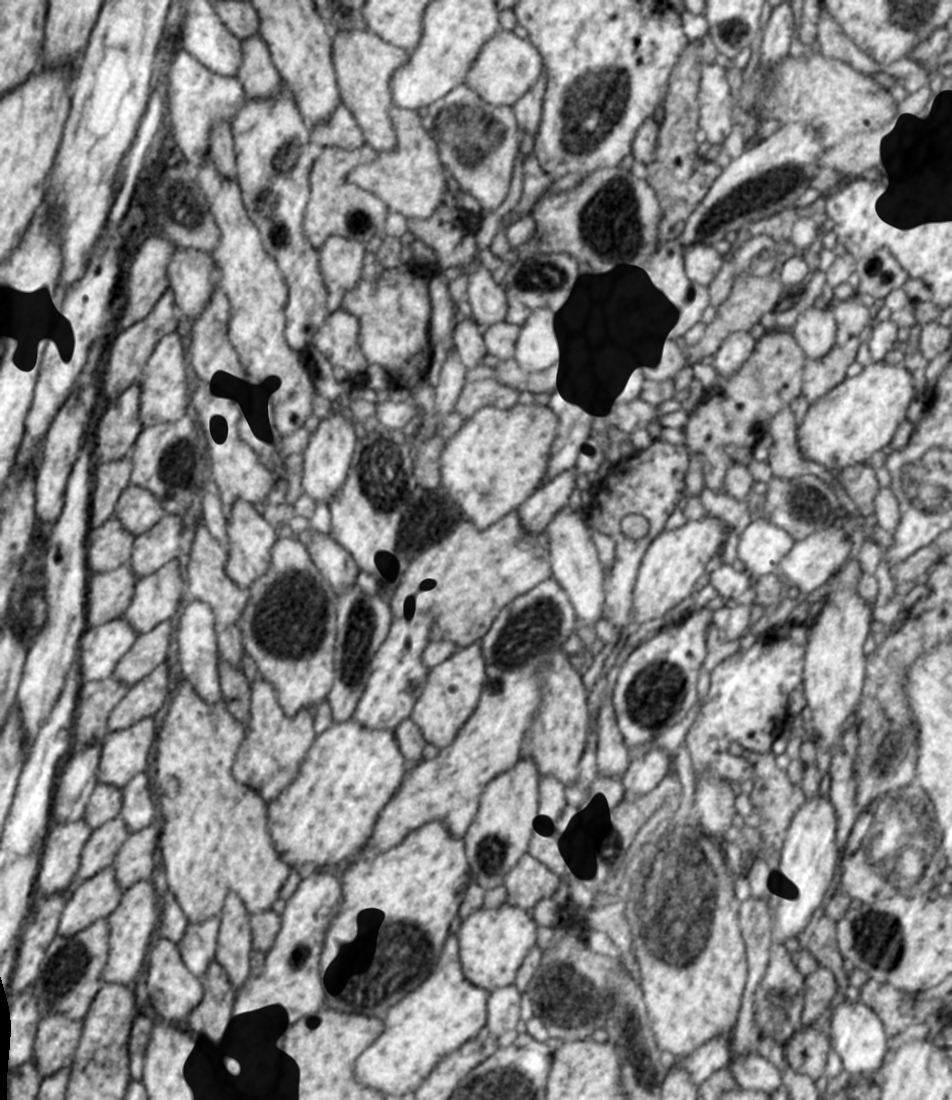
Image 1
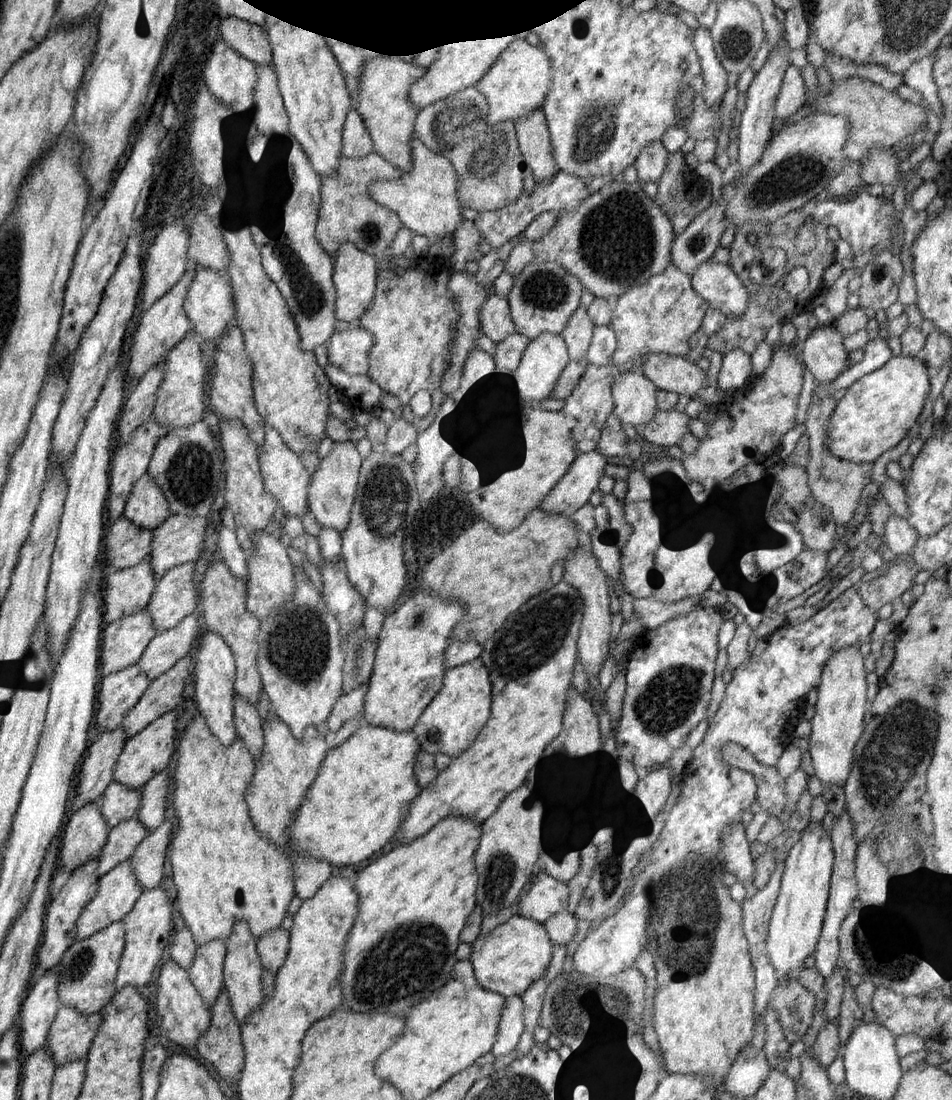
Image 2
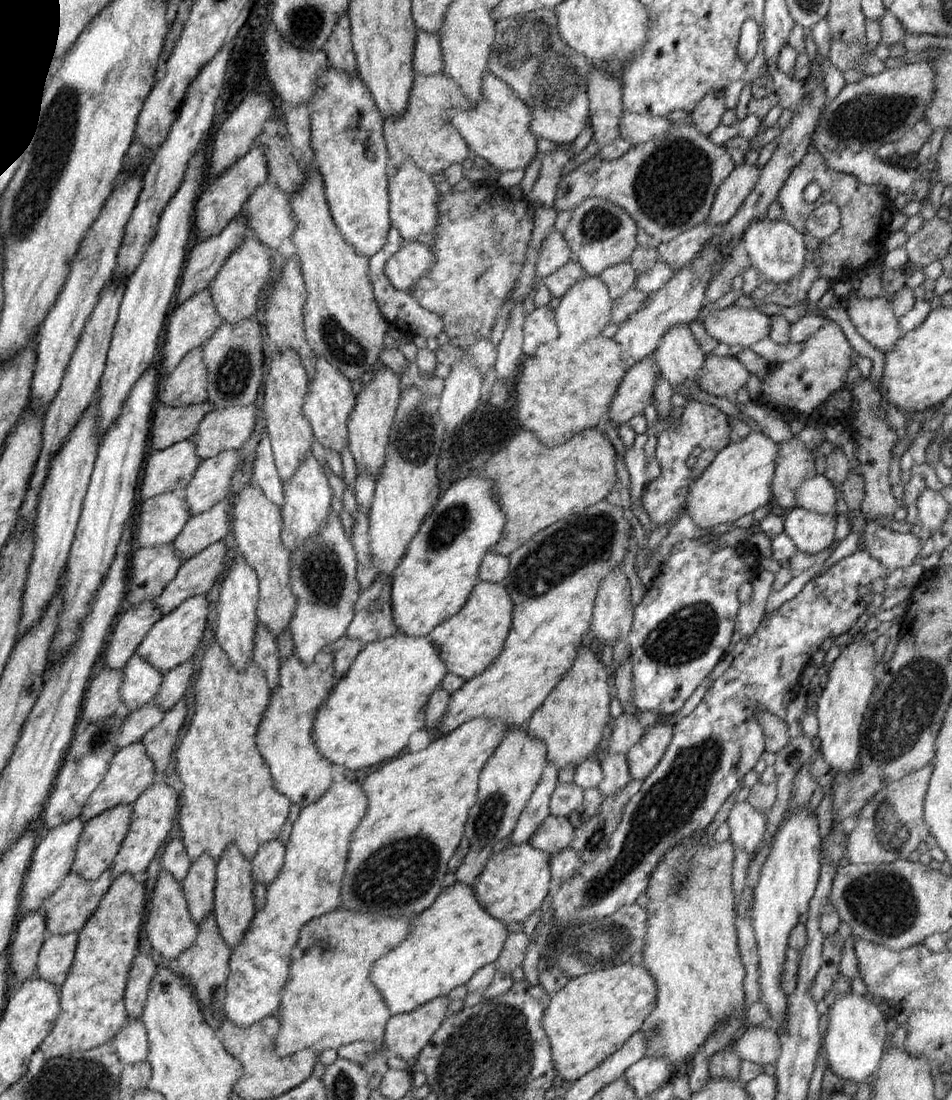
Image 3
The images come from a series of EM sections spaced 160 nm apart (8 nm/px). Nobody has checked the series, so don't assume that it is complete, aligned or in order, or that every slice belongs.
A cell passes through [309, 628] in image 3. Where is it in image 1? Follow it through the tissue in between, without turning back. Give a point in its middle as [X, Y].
[289, 627]

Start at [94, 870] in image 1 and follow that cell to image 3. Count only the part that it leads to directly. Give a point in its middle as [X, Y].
[140, 721]

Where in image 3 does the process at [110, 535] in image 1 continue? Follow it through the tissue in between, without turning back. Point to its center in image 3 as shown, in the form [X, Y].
[168, 425]

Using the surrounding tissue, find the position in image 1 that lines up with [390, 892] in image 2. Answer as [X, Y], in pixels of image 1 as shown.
[388, 883]

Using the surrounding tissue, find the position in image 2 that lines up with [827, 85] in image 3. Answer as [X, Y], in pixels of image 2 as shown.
[768, 134]

